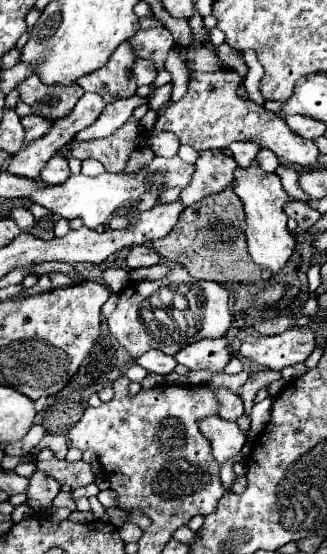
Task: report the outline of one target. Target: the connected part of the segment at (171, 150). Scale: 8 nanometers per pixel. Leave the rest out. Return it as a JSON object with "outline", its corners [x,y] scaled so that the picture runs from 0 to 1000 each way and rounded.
{"outline":[[[459,235],[459,260],[453,260],[471,278],[483,282],[538,282],[544,274],[544,249],[520,238],[477,238],[477,235]]]}

